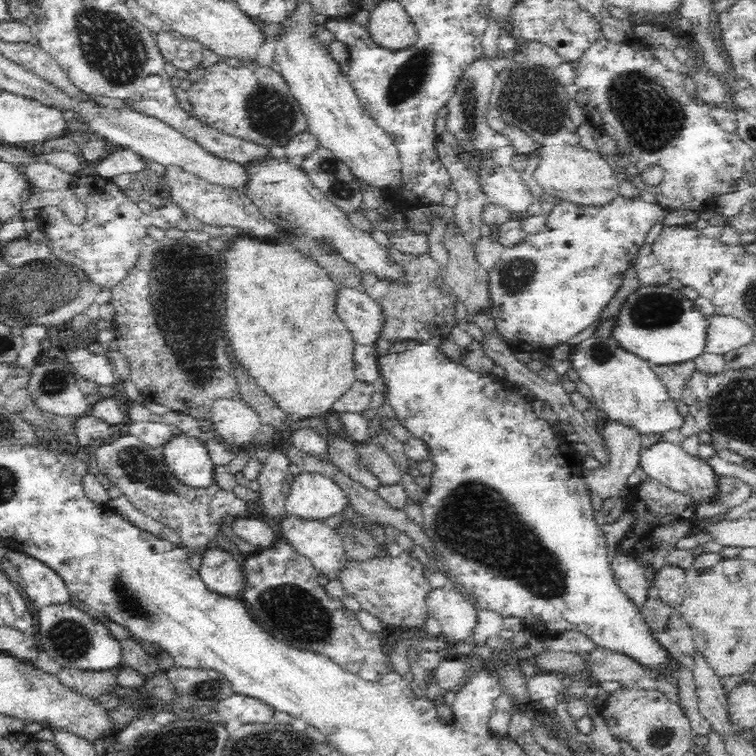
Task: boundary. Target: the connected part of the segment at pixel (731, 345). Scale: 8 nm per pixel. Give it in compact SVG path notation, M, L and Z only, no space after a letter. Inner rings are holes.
M715 313L708 317L705 352L726 354L744 344L750 344L754 331L742 320Z

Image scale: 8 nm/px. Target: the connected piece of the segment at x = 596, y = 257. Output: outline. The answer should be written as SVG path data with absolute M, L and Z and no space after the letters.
M639 196L614 200L604 206L580 206L561 201L545 216L546 226L537 234L528 234L516 246L507 247L492 237L486 230L472 244L477 261L487 270L492 297L491 316L497 332L514 352L529 352L539 356L541 350L554 349L586 330L598 320L619 290L624 272L634 266L638 248L644 244L646 235L655 224L663 223L671 210L656 203L644 202Z

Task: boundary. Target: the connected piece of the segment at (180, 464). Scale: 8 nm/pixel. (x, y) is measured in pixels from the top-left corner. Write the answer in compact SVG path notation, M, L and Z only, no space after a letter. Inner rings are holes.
M173 436L163 444L166 466L180 482L194 488L206 488L215 484L212 457L200 437Z

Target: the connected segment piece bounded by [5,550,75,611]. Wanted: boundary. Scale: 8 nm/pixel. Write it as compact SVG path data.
M6 552L9 560L20 573L20 589L34 611L50 604L74 601L64 579L43 562L24 552Z

